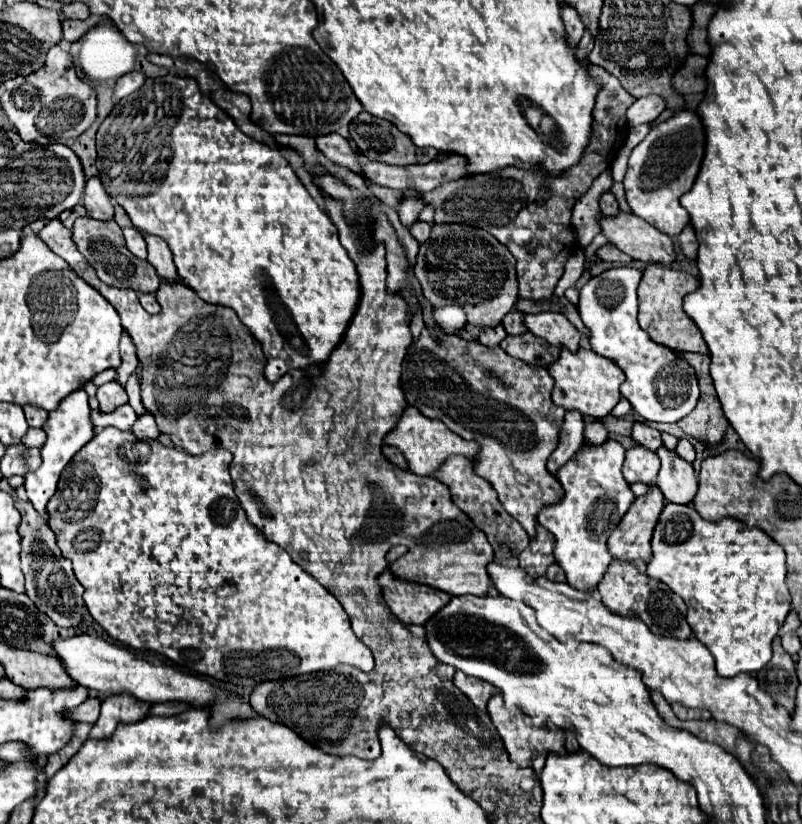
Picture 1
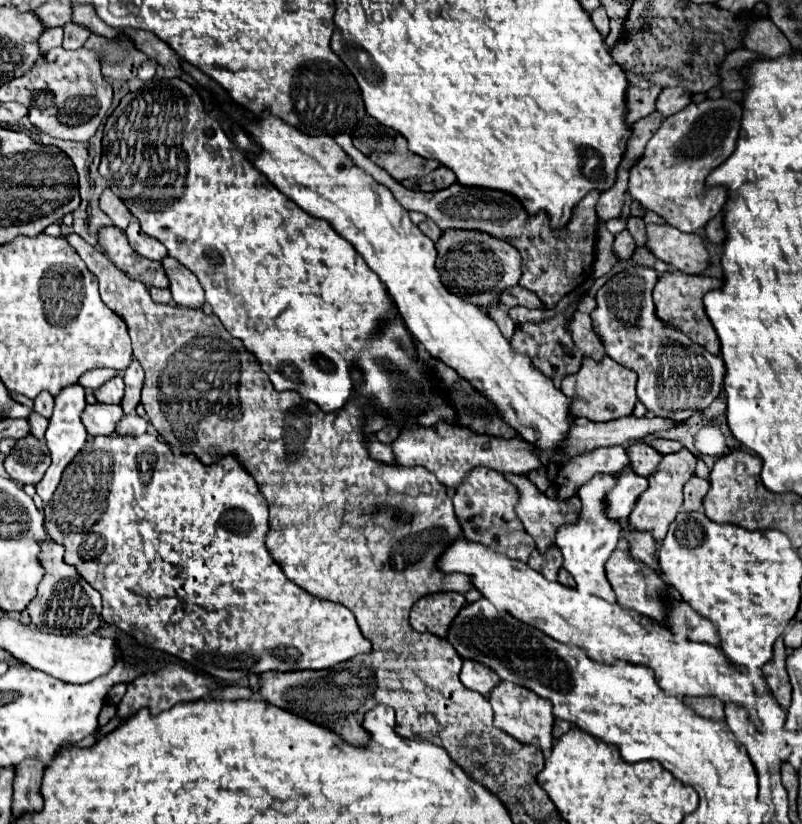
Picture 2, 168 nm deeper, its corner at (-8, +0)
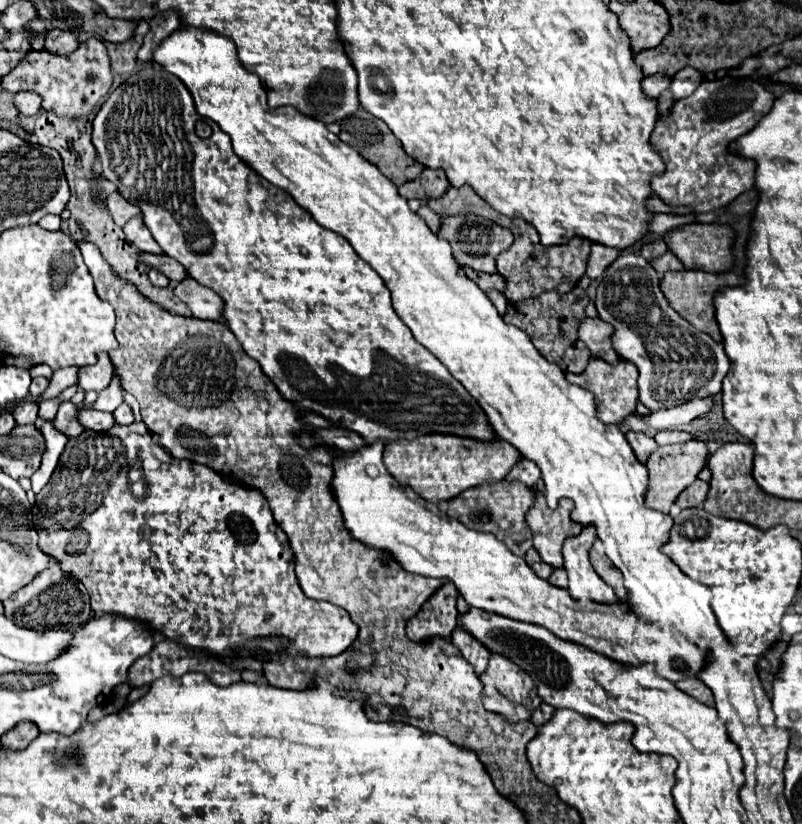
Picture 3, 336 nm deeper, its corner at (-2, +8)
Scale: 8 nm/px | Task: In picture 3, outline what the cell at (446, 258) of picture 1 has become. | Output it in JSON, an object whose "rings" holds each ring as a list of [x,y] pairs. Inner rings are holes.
{"rings":[[[453,216],[453,218],[443,218],[439,238],[449,240],[453,248],[453,258],[461,268],[471,268],[471,270],[481,270],[481,272],[497,272],[495,258],[505,252],[513,244],[513,234],[507,228],[501,228],[491,222],[491,226],[481,226],[481,224],[471,224],[469,220],[479,220],[477,216]]]}

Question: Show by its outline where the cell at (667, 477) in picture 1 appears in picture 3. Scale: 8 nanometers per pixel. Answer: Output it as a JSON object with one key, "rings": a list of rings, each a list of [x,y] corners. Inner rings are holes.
{"rings":[[[697,478],[691,486],[687,486],[687,488],[679,494],[679,498],[677,498],[675,502],[677,502],[679,508],[693,508],[693,506],[695,506],[695,508],[701,508],[703,502],[705,502],[707,492],[709,492],[709,484]]]}

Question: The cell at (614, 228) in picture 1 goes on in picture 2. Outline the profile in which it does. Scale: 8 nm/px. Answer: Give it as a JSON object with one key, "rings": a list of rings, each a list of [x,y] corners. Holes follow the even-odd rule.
{"rings":[[[647,224],[649,250],[675,270],[685,274],[701,274],[709,268],[709,250],[701,236],[681,232],[673,226]]]}

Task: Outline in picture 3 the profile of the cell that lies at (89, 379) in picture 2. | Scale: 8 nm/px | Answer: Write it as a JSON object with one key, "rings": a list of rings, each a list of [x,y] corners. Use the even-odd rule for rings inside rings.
{"rings":[[[67,366],[67,368],[54,371],[53,378],[50,380],[47,390],[42,393],[43,399],[55,398],[59,396],[67,386],[77,384],[79,370],[81,370],[79,366]]]}

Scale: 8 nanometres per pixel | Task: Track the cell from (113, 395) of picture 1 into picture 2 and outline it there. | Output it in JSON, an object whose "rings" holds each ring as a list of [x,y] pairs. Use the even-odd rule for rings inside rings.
{"rings":[[[117,374],[115,378],[107,380],[101,388],[97,388],[93,394],[97,398],[97,402],[103,402],[103,404],[119,404],[121,402],[121,396],[123,396],[123,378]]]}

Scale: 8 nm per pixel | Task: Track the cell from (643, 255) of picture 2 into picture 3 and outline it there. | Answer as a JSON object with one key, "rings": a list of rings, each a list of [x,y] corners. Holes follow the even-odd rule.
{"rings":[[[667,252],[667,254],[663,254],[663,256],[655,258],[655,260],[651,260],[651,266],[653,266],[659,274],[665,274],[667,270],[681,270],[681,268],[683,268],[683,264],[681,264],[671,252]]]}

